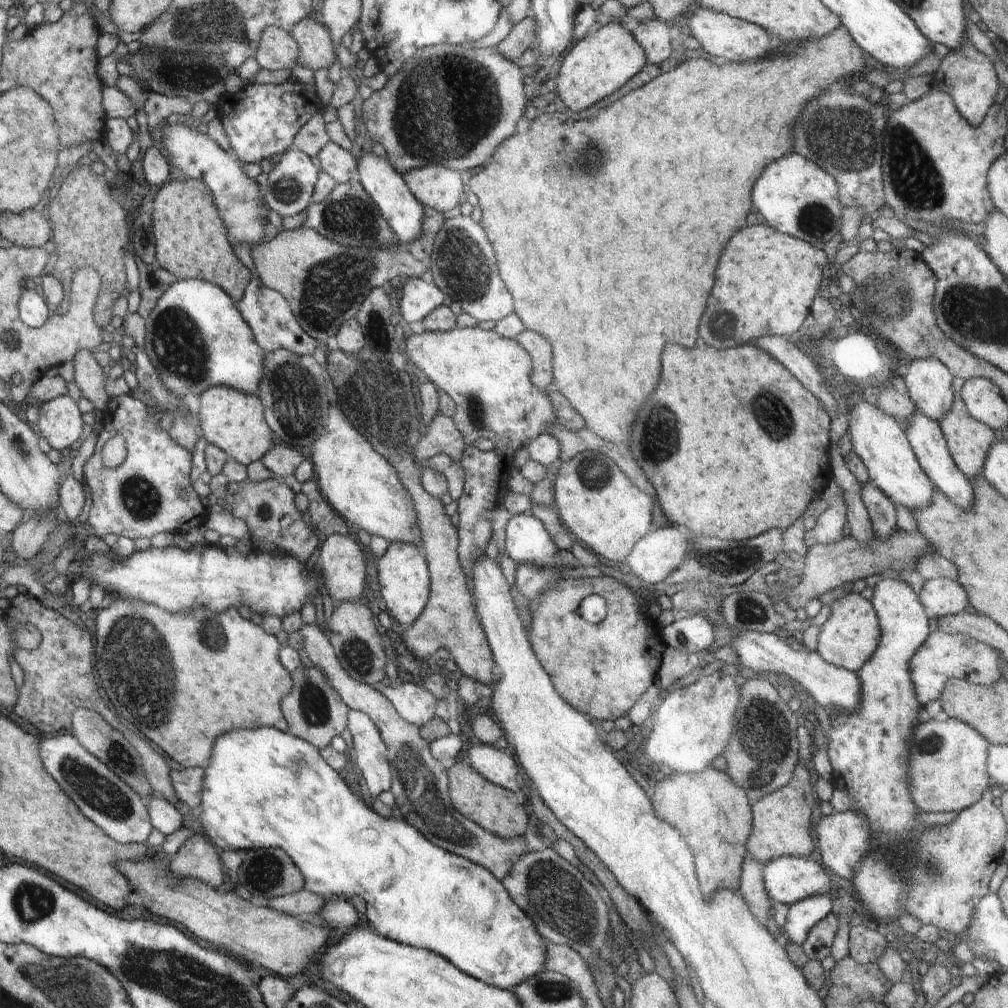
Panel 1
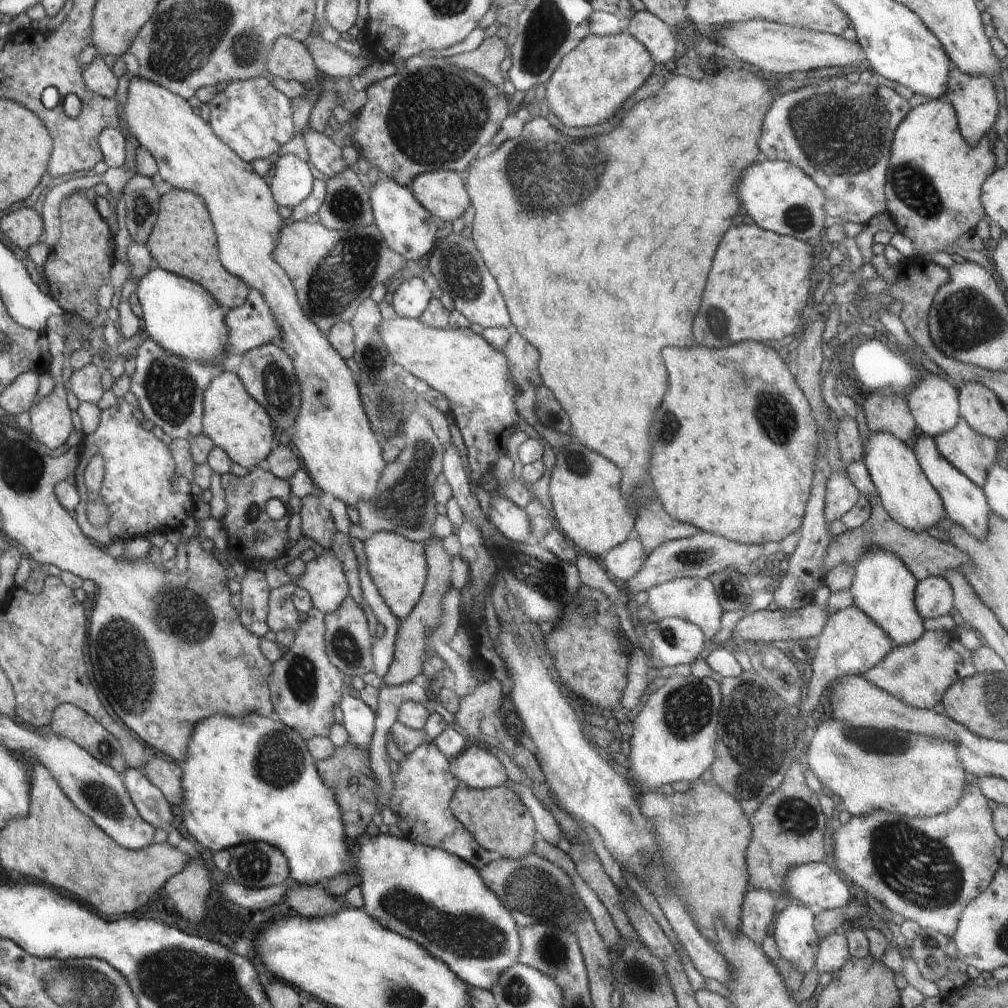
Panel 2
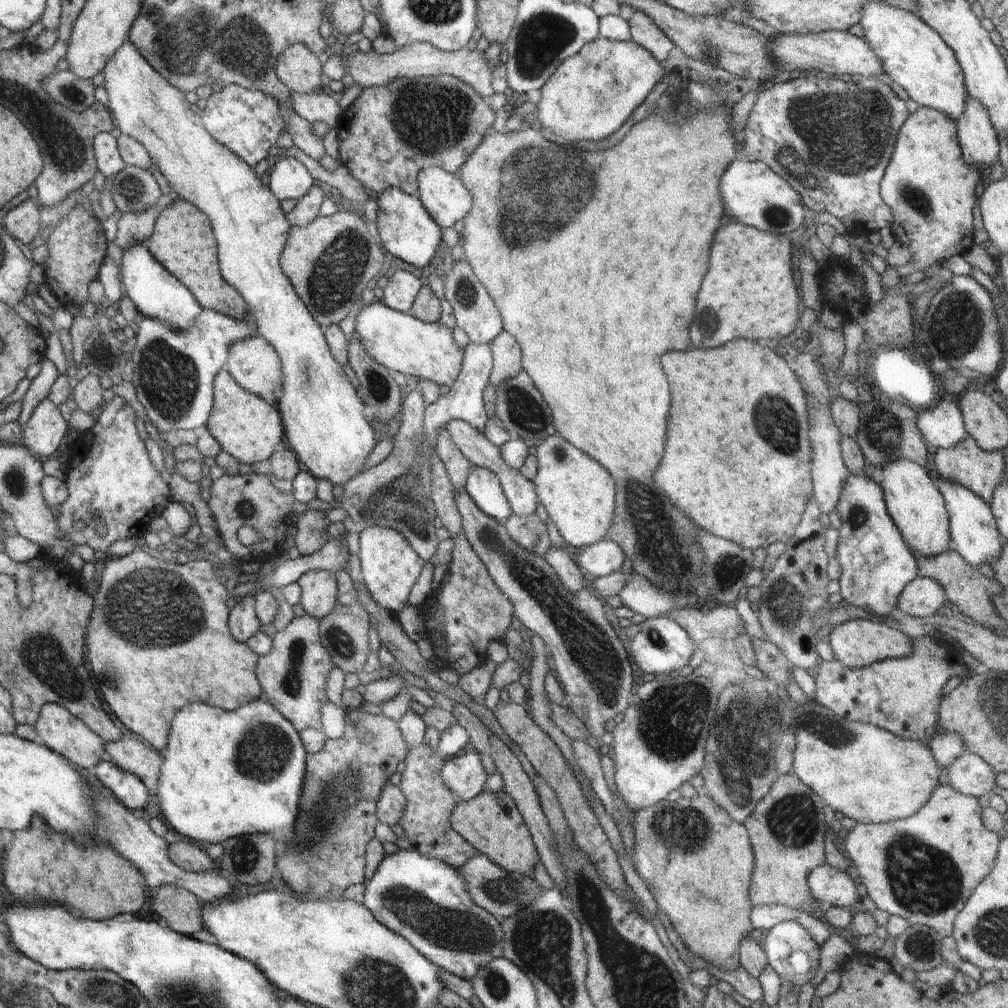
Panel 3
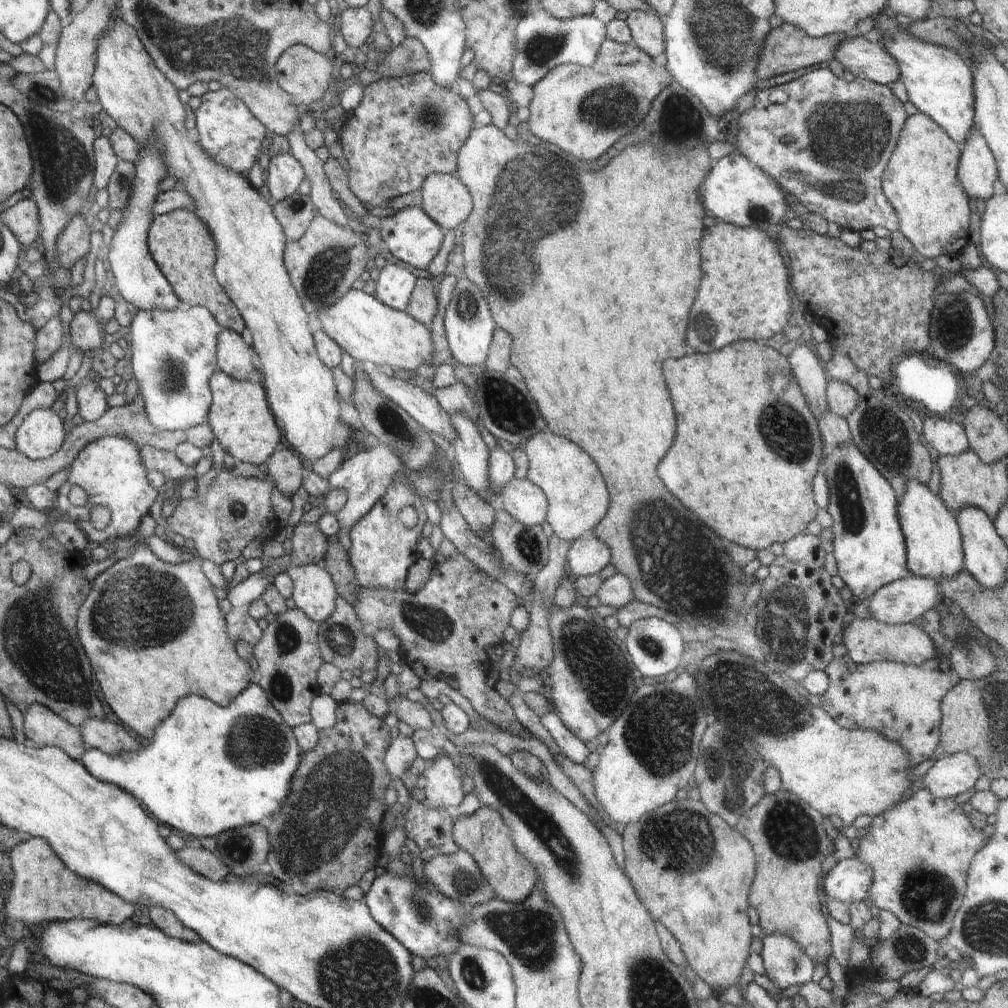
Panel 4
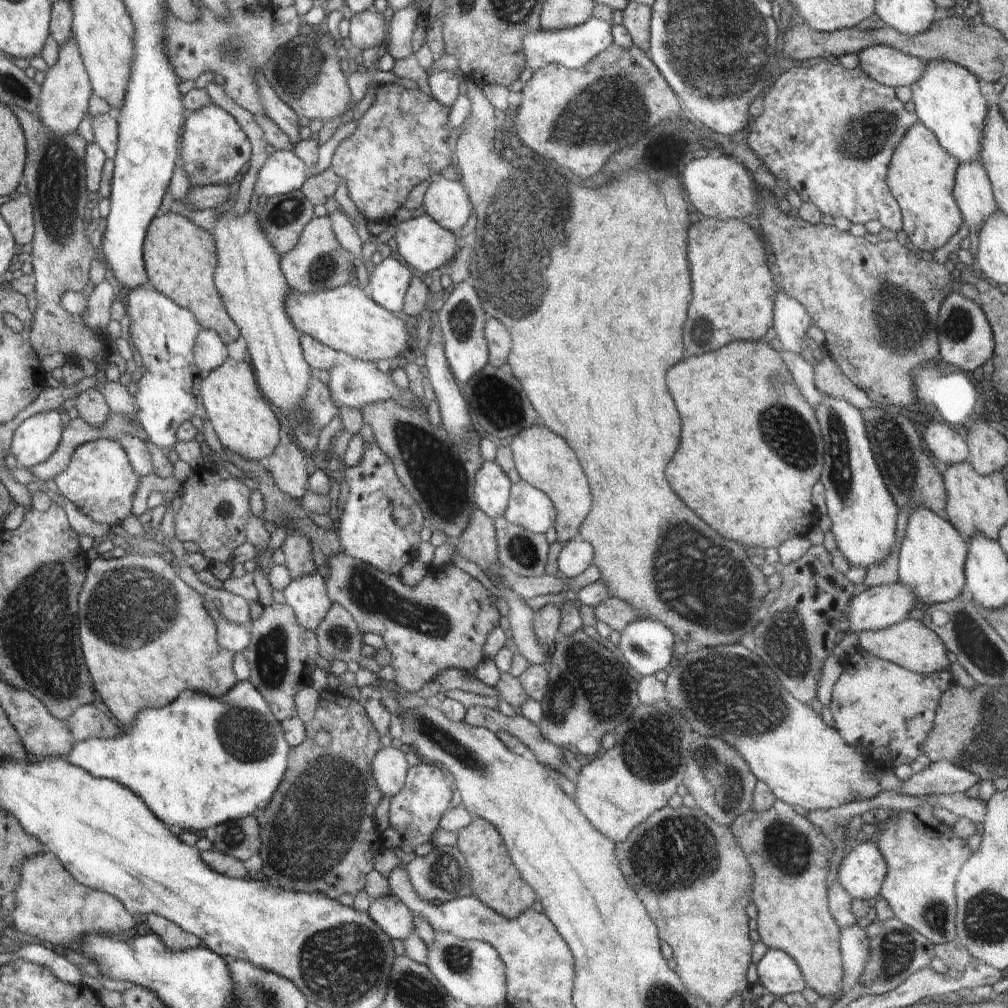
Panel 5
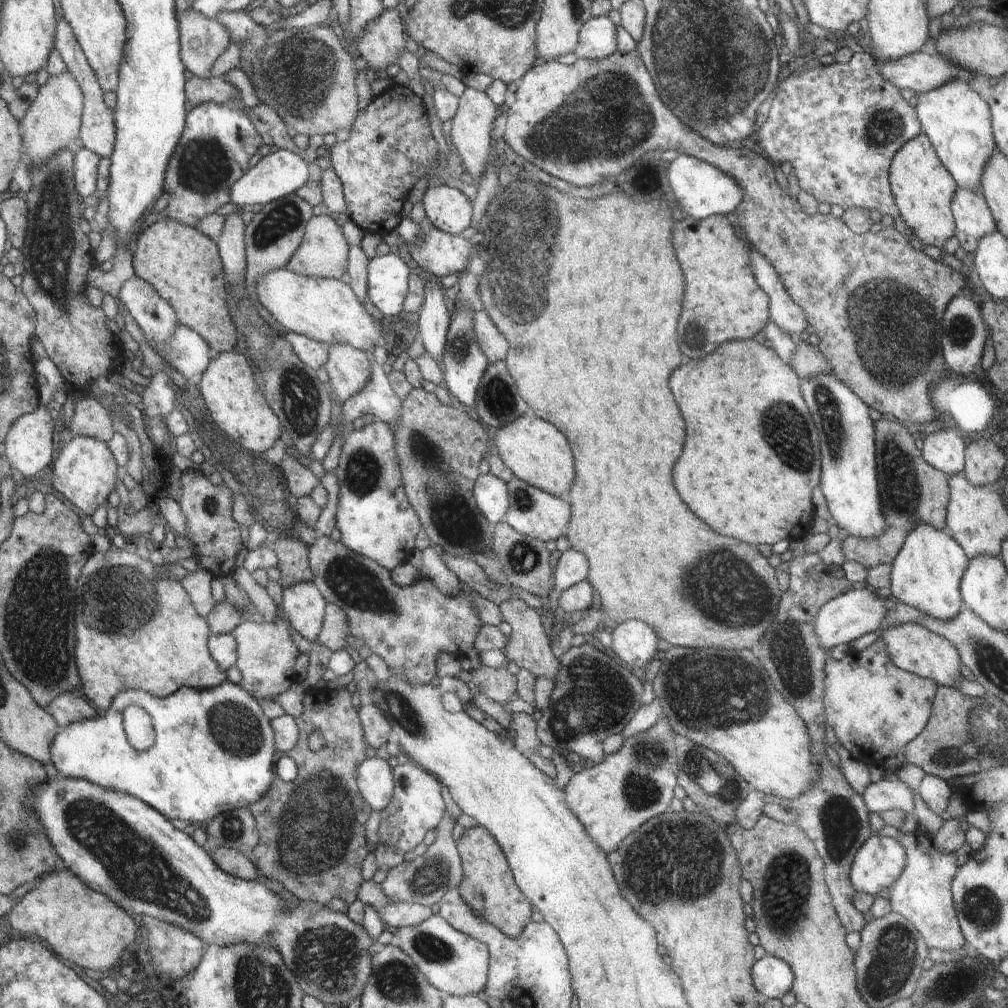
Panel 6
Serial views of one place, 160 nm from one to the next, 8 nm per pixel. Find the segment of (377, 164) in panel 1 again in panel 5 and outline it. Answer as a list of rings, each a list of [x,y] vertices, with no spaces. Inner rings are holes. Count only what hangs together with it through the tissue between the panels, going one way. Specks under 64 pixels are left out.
[[[428,215],[412,217],[396,225],[396,233],[392,238],[395,254],[398,254],[404,262],[407,262],[412,268],[428,274],[442,266],[454,256],[456,250],[456,238],[448,229],[440,226],[433,218]]]

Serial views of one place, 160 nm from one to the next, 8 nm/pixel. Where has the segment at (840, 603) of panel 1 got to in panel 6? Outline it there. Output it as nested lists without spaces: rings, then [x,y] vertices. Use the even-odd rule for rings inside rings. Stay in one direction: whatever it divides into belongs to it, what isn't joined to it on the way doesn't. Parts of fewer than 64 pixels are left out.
[[[904,623],[880,630],[879,637],[884,642],[892,662],[906,672],[933,680],[938,685],[954,688],[955,682],[966,673],[956,647],[947,638],[928,630],[925,626]]]

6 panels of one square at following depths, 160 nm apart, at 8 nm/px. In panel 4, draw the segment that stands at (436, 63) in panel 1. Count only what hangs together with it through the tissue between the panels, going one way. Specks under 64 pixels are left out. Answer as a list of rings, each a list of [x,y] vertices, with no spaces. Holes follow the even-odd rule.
[[[430,71],[381,79],[363,88],[360,102],[344,118],[339,132],[342,152],[350,170],[347,172],[350,190],[362,204],[389,206],[396,197],[422,189],[430,173],[456,172],[456,154],[460,144],[465,144],[472,130],[474,118],[466,100],[456,88],[440,86]]]

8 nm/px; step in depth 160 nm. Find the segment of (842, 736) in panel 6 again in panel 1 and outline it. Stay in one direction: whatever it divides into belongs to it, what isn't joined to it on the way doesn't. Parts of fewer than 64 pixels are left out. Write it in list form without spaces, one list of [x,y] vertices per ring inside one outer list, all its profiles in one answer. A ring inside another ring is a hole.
[[[940,629],[928,635],[928,638],[920,645],[920,648],[912,655],[911,679],[913,680],[917,699],[922,706],[930,700],[940,697],[946,681],[954,676],[960,677],[975,685],[991,685],[1000,681],[1000,651],[988,646],[985,642],[974,640],[965,634],[946,634]]]

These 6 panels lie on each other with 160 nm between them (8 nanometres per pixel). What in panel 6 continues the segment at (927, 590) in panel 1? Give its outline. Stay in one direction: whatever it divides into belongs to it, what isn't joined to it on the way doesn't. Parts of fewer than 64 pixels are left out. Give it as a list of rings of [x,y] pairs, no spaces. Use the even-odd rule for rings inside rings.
[[[857,586],[840,596],[829,600],[815,618],[815,633],[819,643],[830,652],[838,644],[852,643],[856,638],[870,632],[879,633],[884,617],[887,615],[885,593],[872,590],[868,586]]]

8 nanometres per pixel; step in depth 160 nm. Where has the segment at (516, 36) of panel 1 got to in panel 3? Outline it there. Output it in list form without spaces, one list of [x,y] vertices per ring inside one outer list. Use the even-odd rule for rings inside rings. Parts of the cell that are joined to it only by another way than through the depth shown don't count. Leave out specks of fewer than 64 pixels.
[[[415,43],[408,46],[398,47],[393,53],[377,55],[374,49],[366,54],[355,51],[345,56],[344,66],[354,83],[368,86],[384,86],[392,82],[394,78],[418,78],[433,77],[440,75],[452,75],[459,78],[464,84],[472,87],[476,94],[482,94],[484,98],[490,98],[494,93],[491,88],[491,79],[494,68],[488,64],[486,53],[480,50],[459,50],[458,52],[444,52],[428,43]]]

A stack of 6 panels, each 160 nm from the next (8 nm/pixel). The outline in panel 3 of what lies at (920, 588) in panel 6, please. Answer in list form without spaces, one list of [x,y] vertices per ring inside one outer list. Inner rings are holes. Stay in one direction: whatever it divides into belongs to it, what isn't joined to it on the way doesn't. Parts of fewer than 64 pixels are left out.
[[[896,460],[884,466],[877,476],[884,490],[888,514],[913,556],[936,556],[950,550],[948,510],[938,484],[932,481],[926,468],[910,460]]]

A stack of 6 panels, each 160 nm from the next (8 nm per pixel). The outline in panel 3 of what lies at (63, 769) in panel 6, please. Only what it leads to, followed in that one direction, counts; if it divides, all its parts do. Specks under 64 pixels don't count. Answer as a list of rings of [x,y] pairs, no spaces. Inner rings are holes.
[[[258,698],[252,704],[242,706],[242,708],[235,711],[220,710],[220,708],[214,708],[214,706],[208,706],[208,704],[186,706],[184,710],[178,712],[178,716],[175,718],[176,720],[172,722],[169,744],[164,751],[160,752],[163,763],[161,766],[161,776],[159,777],[159,791],[156,795],[159,797],[161,805],[159,808],[162,814],[161,818],[166,820],[170,828],[179,831],[180,834],[187,835],[192,840],[198,840],[198,842],[216,844],[250,833],[272,833],[280,847],[288,846],[292,842],[292,836],[294,836],[294,823],[299,811],[303,791],[307,755],[295,725],[289,719],[284,718],[283,713],[264,698]],[[110,758],[100,761],[92,773],[106,785],[128,809],[142,810],[148,802],[150,791],[139,776],[124,770]]]

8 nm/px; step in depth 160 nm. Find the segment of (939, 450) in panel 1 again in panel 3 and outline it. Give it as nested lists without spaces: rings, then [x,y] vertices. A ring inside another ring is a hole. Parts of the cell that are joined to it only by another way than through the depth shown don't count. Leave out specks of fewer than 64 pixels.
[[[940,478],[937,484],[948,510],[951,549],[960,554],[970,566],[977,569],[981,564],[989,563],[994,558],[998,560],[998,556],[1002,554],[1002,548],[1004,548],[1004,540],[998,533],[991,507],[966,486]]]

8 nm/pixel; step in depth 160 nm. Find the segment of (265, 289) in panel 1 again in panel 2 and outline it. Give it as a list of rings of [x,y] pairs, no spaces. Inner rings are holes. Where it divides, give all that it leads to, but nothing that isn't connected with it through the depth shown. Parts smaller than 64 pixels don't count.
[[[258,289],[251,290],[243,305],[226,312],[225,323],[231,342],[227,360],[268,343],[279,345],[283,336],[276,314]]]

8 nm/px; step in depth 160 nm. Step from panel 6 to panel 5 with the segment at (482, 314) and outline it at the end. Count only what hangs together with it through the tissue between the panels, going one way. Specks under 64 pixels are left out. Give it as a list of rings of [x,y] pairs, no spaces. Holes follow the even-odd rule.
[[[488,317],[483,330],[490,354],[490,363],[496,368],[500,368],[507,363],[512,340],[508,328],[499,319]]]

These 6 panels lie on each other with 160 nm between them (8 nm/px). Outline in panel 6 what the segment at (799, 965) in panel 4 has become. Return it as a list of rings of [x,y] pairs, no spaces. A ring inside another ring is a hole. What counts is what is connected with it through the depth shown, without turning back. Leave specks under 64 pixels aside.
[[[766,954],[751,968],[751,977],[757,991],[768,999],[780,999],[793,988],[791,966],[777,956]]]

